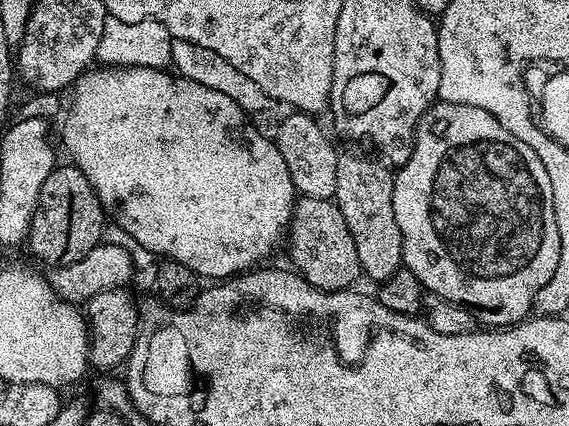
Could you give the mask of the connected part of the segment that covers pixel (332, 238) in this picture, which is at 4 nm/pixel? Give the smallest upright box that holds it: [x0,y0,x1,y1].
[286,197,362,291]

